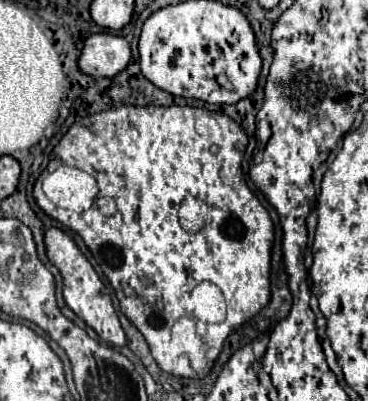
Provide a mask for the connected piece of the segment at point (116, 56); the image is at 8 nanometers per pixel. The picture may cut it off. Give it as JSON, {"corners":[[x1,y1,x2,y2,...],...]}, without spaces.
{"corners":[[91,34,81,50,77,60,79,72,99,78,113,78,129,64,131,50,129,44,121,36,113,34]]}

